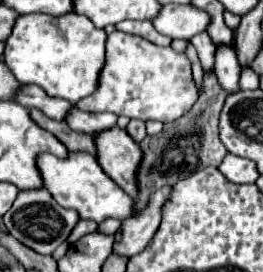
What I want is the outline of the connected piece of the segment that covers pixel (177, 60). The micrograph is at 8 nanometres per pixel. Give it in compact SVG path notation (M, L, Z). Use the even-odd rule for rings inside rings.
M114 30L106 38L106 62L98 76L98 90L82 98L76 106L86 112L114 112L116 116L138 120L174 122L194 106L196 98L198 90L186 54L174 52L170 46L160 48L144 42L142 36Z

